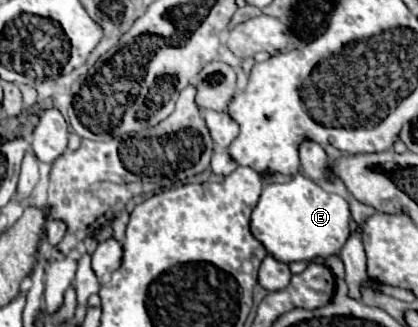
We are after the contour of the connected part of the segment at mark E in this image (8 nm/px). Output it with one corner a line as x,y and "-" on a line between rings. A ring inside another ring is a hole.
297,174
285,184
267,184
259,204
251,216
251,232
265,246
265,250
287,264
297,260
311,260
315,256
339,256
351,230
349,202
339,194
323,190
313,180

